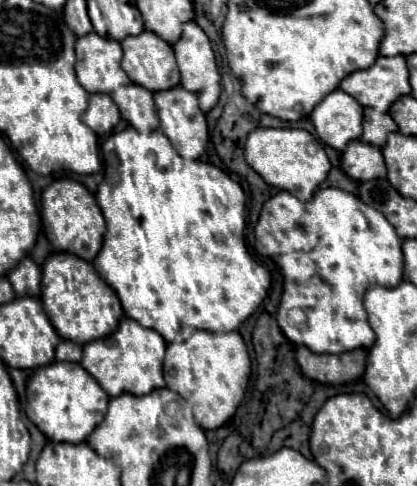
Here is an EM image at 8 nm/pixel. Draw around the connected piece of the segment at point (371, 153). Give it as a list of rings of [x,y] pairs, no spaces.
[[[349,141],[347,149],[341,155],[343,171],[355,181],[369,181],[385,177],[385,161],[381,149],[375,145],[365,145],[363,141]]]

